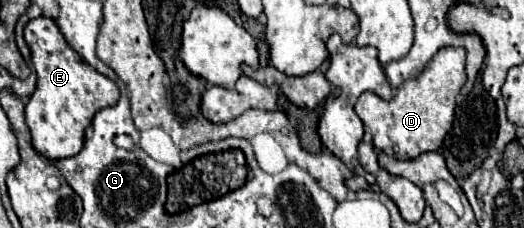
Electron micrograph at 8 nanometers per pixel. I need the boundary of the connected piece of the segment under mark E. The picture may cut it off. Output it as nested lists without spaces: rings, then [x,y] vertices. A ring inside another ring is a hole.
[[[39,16],[25,28],[25,40],[33,54],[37,72],[37,88],[25,104],[25,120],[31,130],[35,150],[47,160],[63,160],[75,156],[83,148],[85,128],[95,114],[119,100],[117,84],[89,66],[65,40],[53,18]]]

